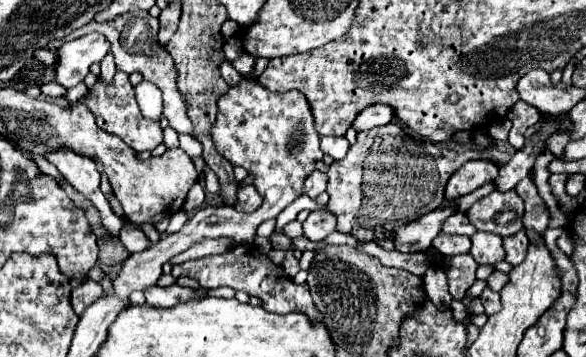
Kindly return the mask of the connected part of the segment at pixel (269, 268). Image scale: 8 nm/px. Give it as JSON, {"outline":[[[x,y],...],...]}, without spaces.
{"outline":[[[237,245],[221,255],[209,255],[209,257],[201,257],[195,261],[185,261],[181,265],[173,265],[171,271],[173,277],[191,277],[197,279],[201,287],[205,289],[215,289],[215,287],[233,287],[235,291],[245,291],[249,295],[255,295],[263,301],[263,309],[271,311],[271,313],[293,313],[293,311],[301,311],[307,317],[311,317],[313,321],[321,321],[323,315],[317,311],[311,293],[309,293],[309,285],[297,285],[291,281],[291,277],[285,275],[281,265],[275,265],[265,253],[261,253],[257,247],[251,245]]]}

